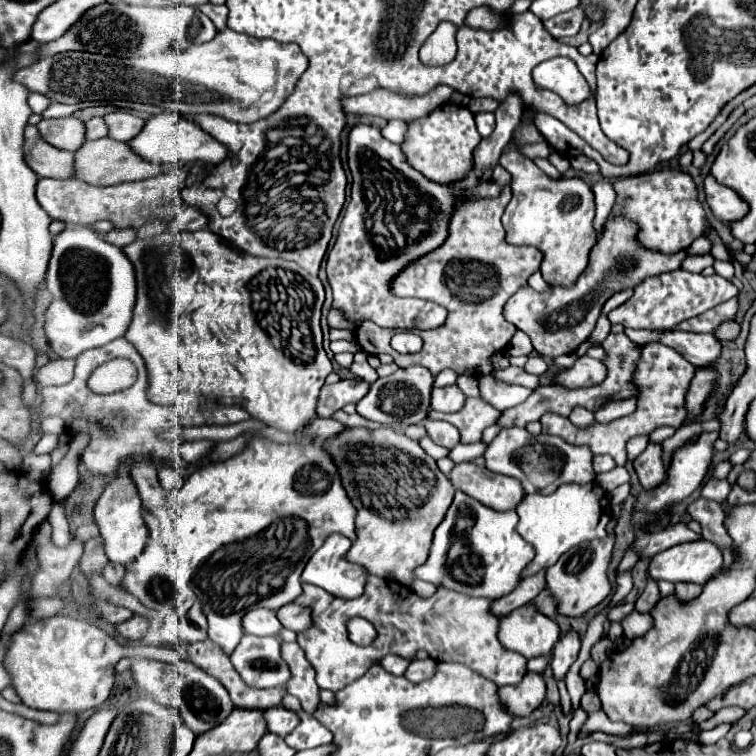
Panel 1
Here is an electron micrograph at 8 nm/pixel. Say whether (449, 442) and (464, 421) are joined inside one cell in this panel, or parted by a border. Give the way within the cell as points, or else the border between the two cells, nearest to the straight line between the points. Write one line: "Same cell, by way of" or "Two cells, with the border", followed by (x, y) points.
Two cells, with the border (427, 419), (431, 419), (432, 421), (448, 421), (448, 423), (452, 423), (453, 425), (455, 425), (455, 427), (457, 427), (461, 435), (460, 443)

